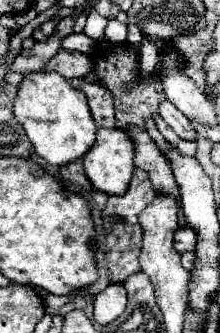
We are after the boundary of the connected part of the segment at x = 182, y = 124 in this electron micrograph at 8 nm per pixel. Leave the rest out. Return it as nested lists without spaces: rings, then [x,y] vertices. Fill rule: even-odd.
[[[164,100],[164,104],[160,104],[160,116],[164,118],[164,122],[184,140],[196,140],[198,138],[198,132],[196,128],[190,124],[190,120],[180,112],[176,110],[168,100]]]

